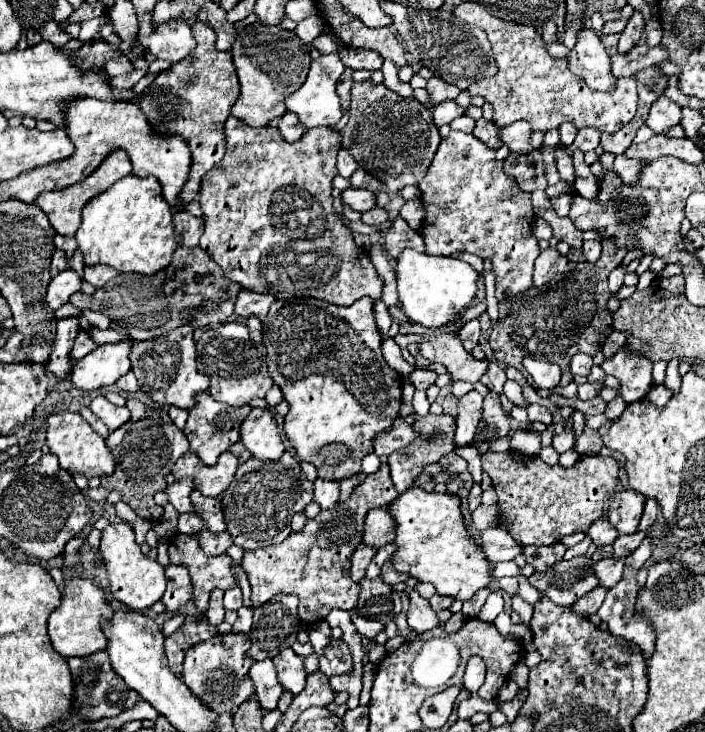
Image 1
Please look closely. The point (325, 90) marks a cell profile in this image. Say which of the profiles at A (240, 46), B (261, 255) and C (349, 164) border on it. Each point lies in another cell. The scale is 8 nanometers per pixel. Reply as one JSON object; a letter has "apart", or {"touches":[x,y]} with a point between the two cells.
{"A":{"touches":[298,88]},"B":{"touches":[318,126]},"C":"apart"}

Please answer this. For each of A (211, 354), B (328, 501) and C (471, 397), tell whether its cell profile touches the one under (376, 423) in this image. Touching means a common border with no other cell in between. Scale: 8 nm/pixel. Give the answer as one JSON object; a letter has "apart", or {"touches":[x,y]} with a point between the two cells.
{"A":{"touches":[266,364]},"B":{"touches":[327,480]},"C":"apart"}

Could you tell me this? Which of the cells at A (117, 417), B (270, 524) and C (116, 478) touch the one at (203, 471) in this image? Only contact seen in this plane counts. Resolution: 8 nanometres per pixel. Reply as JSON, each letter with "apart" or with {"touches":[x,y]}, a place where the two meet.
{"A":"apart","B":{"touches":[231,481]},"C":{"touches":[178,459]}}

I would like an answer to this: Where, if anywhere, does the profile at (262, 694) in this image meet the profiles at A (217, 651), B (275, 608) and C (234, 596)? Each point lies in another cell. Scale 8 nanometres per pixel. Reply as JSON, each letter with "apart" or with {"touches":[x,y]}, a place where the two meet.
{"A":{"touches":[250,678]},"B":{"touches":[262,659]},"C":"apart"}

